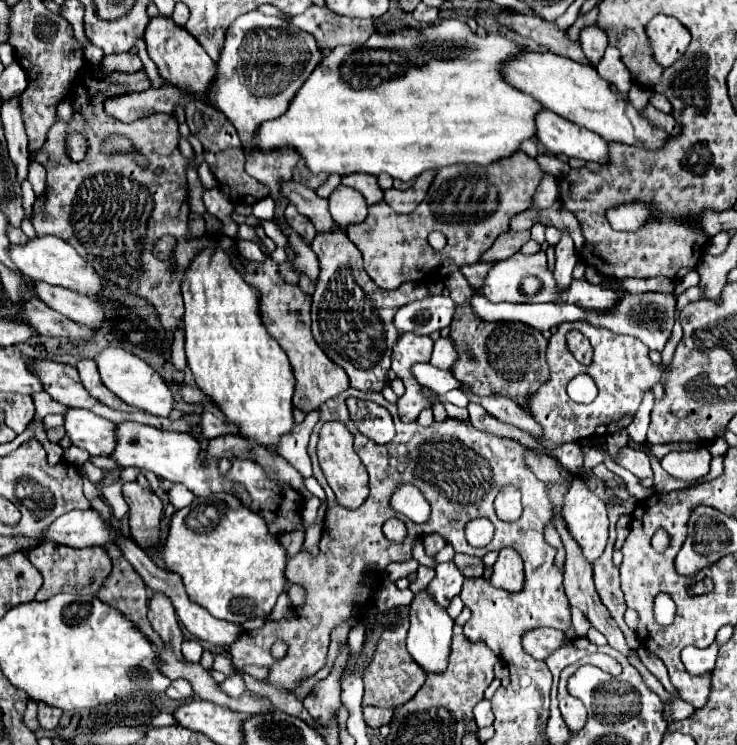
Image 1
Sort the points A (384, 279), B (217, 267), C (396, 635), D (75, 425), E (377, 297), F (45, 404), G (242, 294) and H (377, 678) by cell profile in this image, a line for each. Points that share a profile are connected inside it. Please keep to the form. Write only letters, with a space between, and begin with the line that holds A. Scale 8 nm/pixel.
A
B G
C H
D
E
F

